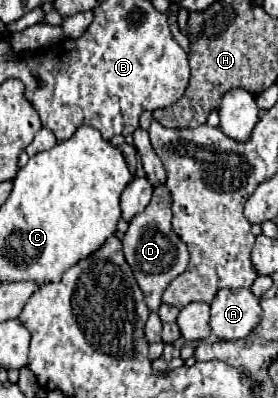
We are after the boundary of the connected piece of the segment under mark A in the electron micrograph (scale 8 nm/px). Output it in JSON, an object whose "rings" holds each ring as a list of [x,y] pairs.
{"rings":[[[250,288],[220,290],[210,308],[210,330],[218,340],[246,338],[262,320],[260,298]]]}

